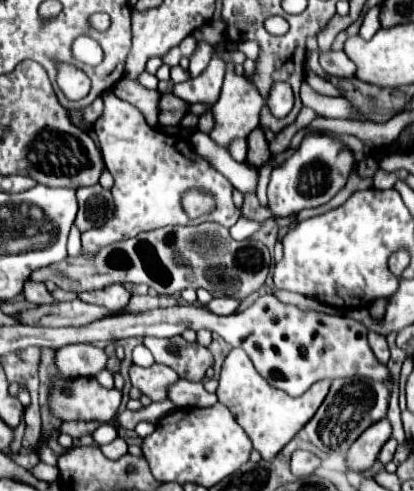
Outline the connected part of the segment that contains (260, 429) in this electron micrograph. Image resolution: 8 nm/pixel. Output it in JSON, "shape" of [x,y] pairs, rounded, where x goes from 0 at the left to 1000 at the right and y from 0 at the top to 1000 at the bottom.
{"shape":[[[560,711],[560,719],[546,727],[536,743],[522,809],[536,825],[546,825],[560,837],[575,866],[594,878],[594,886],[609,898],[609,910],[633,927],[633,935],[652,939],[754,853],[754,845],[778,825],[792,792],[797,792],[797,776],[783,772],[758,780],[734,804],[700,809],[696,800],[652,788],[643,772],[609,747],[609,735],[589,715]]]}

